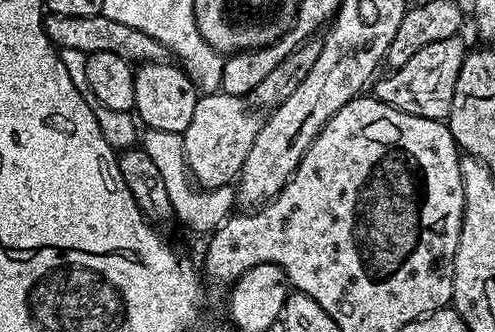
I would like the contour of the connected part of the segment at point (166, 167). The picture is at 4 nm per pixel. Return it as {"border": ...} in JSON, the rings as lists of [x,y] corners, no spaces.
{"border":[[[148,128],[141,135],[140,146],[155,163],[155,167],[159,169],[159,173],[164,179],[175,219],[180,220],[188,229],[202,234],[202,236],[209,235],[216,231],[233,213],[235,209],[233,206],[236,206],[237,203],[233,185],[207,190],[195,188],[190,177],[188,164],[185,162],[184,137],[181,133]]]}

